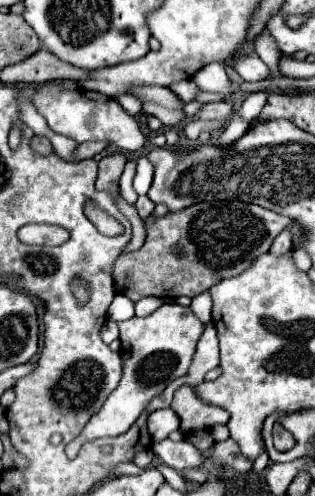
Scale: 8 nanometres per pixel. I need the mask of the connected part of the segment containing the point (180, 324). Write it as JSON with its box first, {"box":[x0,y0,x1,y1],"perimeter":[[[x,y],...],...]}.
{"box":[66,304,204,458],"perimeter":[[[164,304],[158,310],[154,310],[150,316],[144,318],[134,316],[130,320],[120,322],[118,326],[120,326],[120,342],[122,342],[122,350],[120,350],[122,380],[116,386],[116,390],[108,396],[102,410],[96,416],[92,416],[92,420],[84,426],[80,436],[66,446],[68,458],[74,458],[80,446],[88,440],[124,434],[146,410],[150,400],[160,396],[172,380],[188,372],[188,366],[196,352],[198,338],[204,332],[204,324],[192,314],[192,310],[188,306],[178,306],[178,304]]]}

